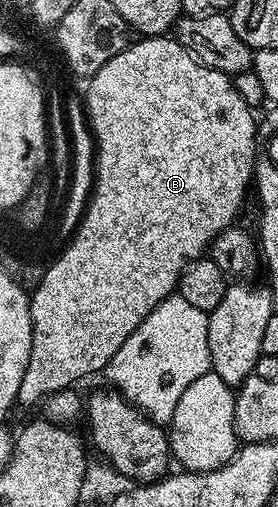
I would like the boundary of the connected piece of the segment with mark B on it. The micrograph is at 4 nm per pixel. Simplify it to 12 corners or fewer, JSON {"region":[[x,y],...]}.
{"region":[[176,37],[83,94],[95,177],[18,407],[108,367],[238,221],[259,122]]}

